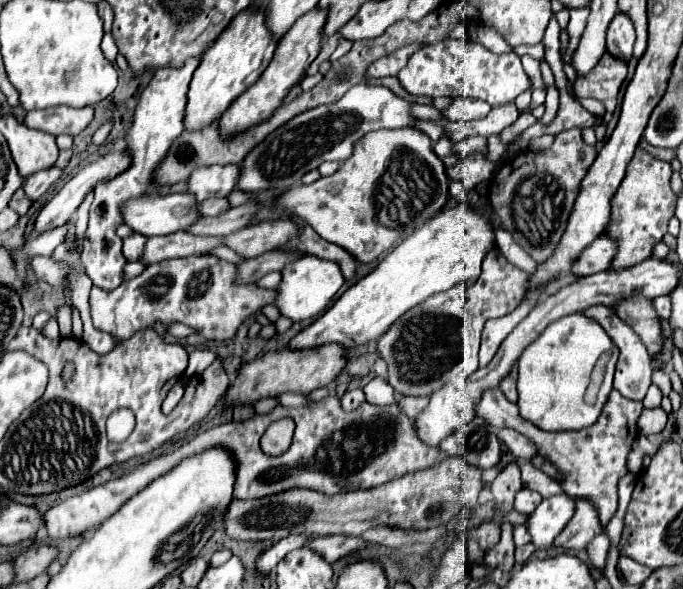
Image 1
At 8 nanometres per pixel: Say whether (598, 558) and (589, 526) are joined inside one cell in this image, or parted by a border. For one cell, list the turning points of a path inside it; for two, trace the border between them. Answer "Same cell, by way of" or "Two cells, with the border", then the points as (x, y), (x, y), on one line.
Two cells, with the border (587, 555), (587, 547), (589, 546), (589, 543), (592, 542), (592, 540), (594, 540), (595, 537), (602, 535), (604, 532)

